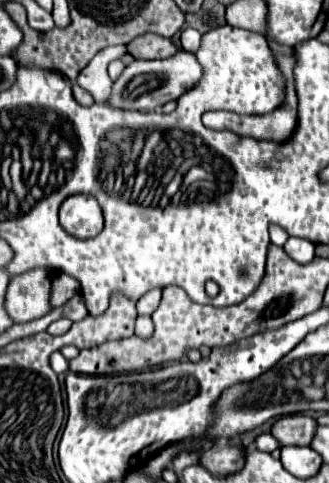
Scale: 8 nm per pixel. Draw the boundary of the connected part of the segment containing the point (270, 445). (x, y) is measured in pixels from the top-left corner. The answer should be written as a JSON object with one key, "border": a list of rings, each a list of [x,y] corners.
{"border":[[[261,434],[261,436],[255,440],[255,446],[257,446],[257,450],[261,450],[261,452],[273,452],[273,450],[279,448],[279,442],[277,442],[271,434]]]}

